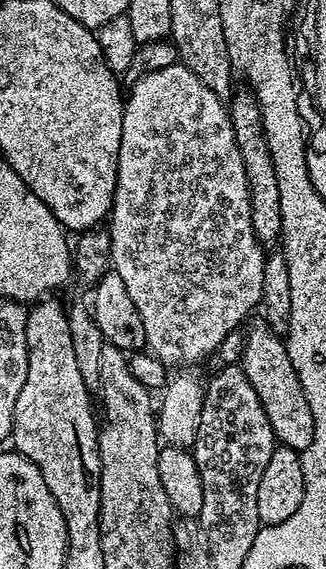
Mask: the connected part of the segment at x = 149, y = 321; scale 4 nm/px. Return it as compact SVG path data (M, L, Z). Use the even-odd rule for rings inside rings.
M178 62L163 66L163 70L148 72L132 83L133 90L128 91L123 104L123 126L119 142L119 162L117 163L117 185L113 195L113 210L107 217L107 231L111 238L111 268L123 278L139 318L143 318L140 331L145 335L149 348L165 364L197 364L200 360L212 357L217 347L227 334L238 331L240 320L249 316L252 308L256 309L261 302L263 290L263 266L266 253L251 230L251 198L247 190L247 170L235 142L235 130L229 121L226 105L191 70Z

